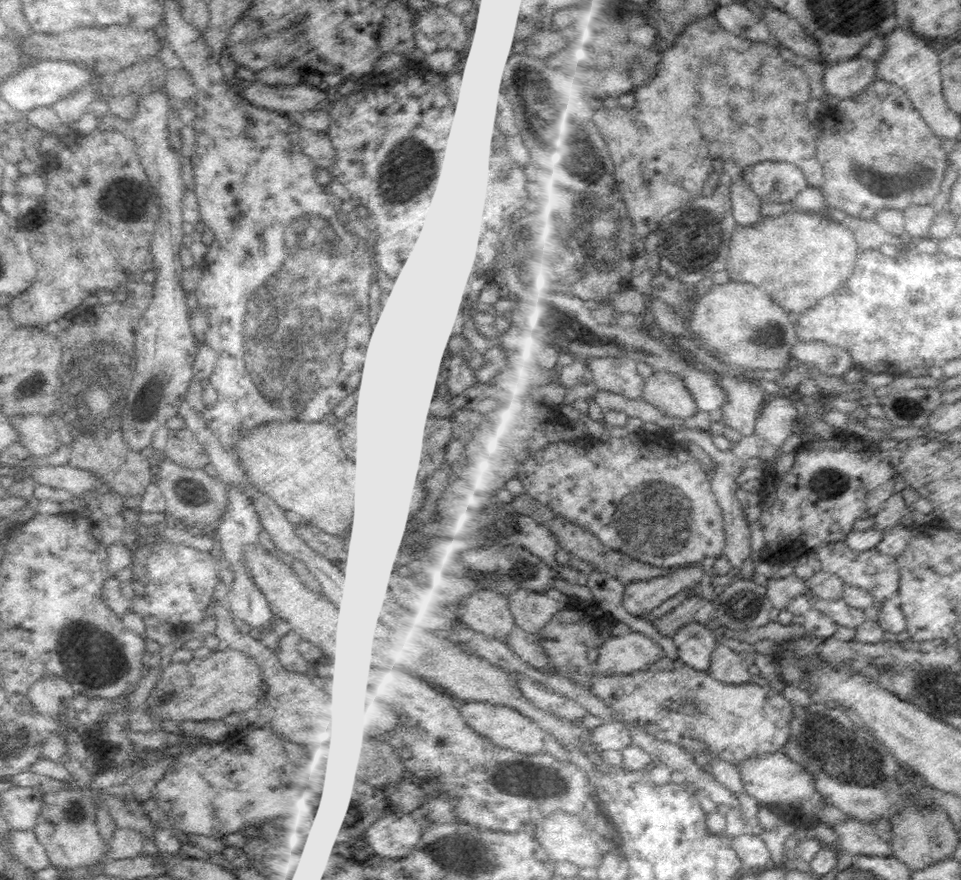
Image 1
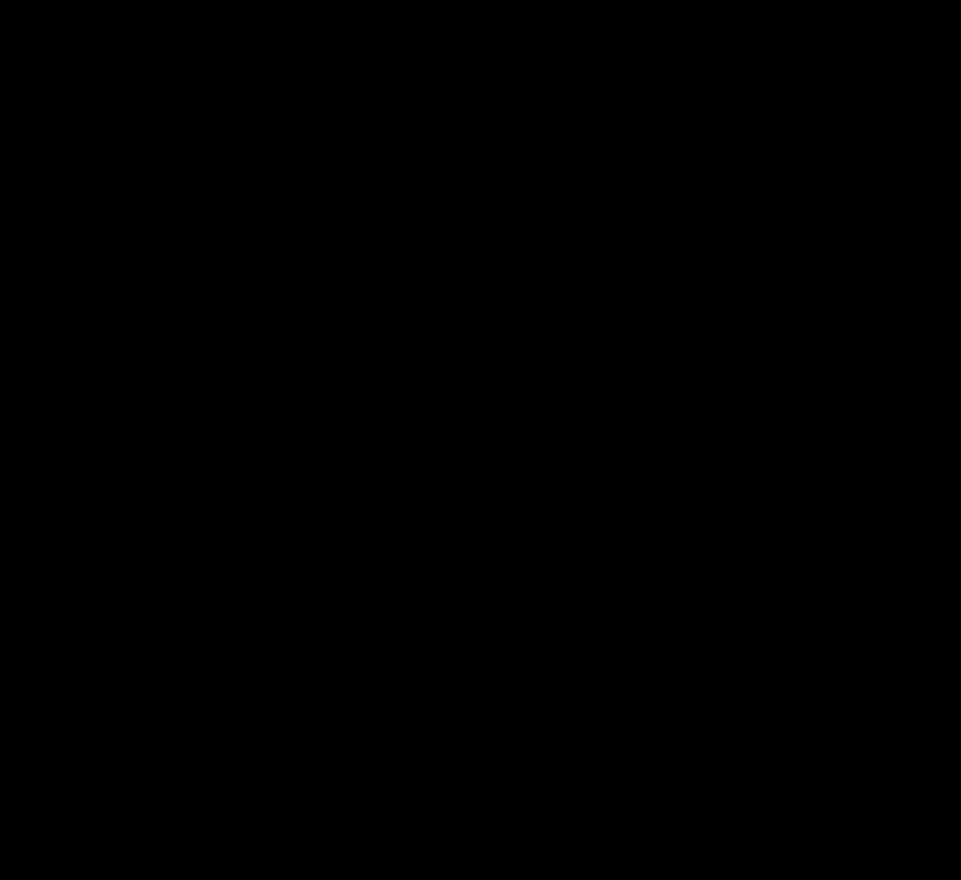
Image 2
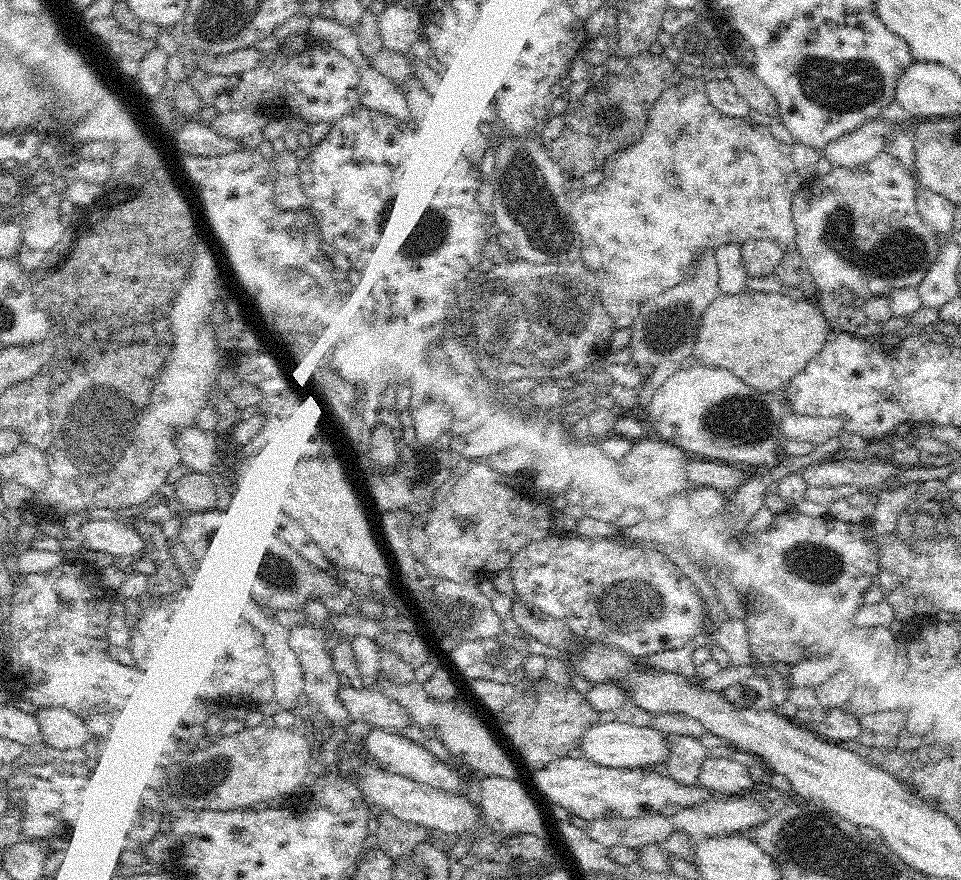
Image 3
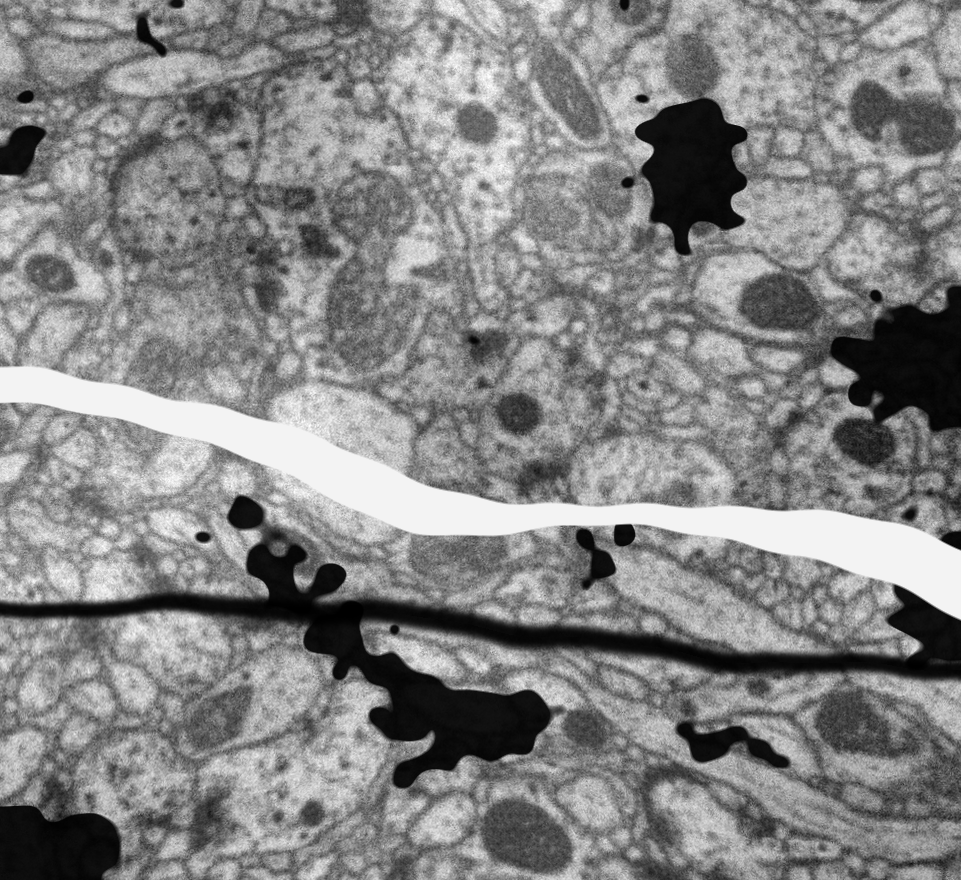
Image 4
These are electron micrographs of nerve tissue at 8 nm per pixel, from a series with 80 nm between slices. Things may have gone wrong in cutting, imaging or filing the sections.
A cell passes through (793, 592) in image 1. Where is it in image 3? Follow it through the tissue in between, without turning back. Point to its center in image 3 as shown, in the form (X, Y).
(811, 673)

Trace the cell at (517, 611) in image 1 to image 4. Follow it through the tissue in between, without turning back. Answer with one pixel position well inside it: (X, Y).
(532, 619)

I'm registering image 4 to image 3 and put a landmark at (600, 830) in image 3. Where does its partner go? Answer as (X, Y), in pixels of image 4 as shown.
(665, 703)

